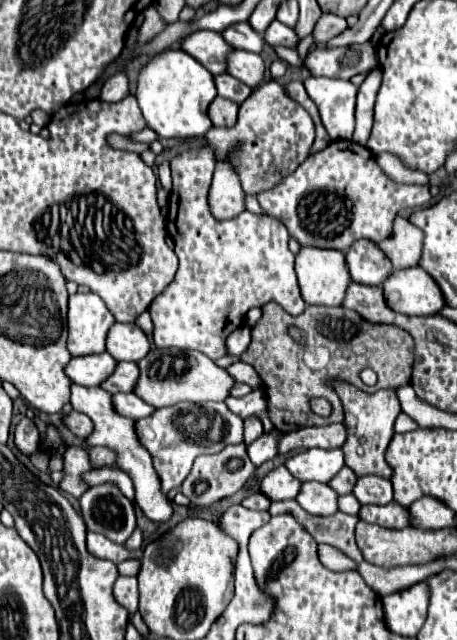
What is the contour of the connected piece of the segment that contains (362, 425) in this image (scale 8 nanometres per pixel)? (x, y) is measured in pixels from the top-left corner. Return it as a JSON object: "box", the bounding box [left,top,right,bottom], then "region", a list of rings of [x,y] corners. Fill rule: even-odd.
{"box":[332,382,402,478],"region":[[[332,382],[332,386],[336,388],[336,394],[340,396],[340,400],[344,404],[344,416],[346,416],[344,424],[346,424],[346,430],[348,430],[348,440],[342,446],[342,450],[344,450],[344,456],[346,456],[346,466],[350,466],[356,472],[356,476],[376,474],[376,476],[382,476],[382,478],[390,478],[392,468],[386,462],[384,452],[386,452],[386,448],[388,448],[388,444],[390,444],[392,436],[394,436],[394,420],[402,412],[396,392],[394,390],[380,390],[376,394],[366,394],[366,392],[360,392],[358,388],[352,388],[352,384],[336,384],[336,382]]]}

